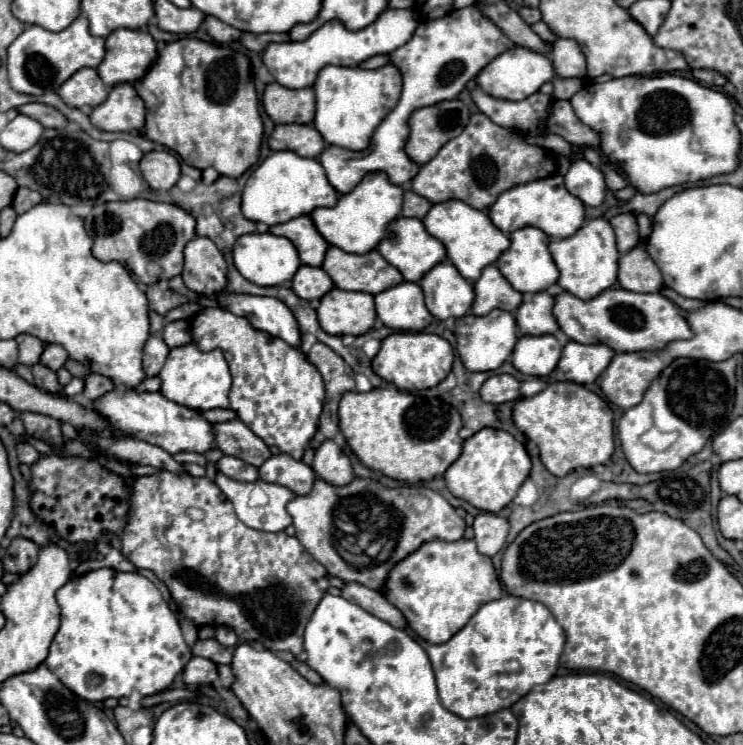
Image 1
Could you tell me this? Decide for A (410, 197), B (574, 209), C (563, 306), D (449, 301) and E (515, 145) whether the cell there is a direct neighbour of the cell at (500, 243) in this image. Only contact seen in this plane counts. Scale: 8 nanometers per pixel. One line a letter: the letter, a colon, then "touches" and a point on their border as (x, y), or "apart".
A: touches (427, 211)
B: touches (495, 225)
C: apart
D: touches (458, 271)
E: touches (462, 201)

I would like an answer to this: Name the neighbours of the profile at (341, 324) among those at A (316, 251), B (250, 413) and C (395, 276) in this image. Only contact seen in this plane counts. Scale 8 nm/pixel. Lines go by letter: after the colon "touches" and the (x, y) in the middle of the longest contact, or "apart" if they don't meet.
A: apart
B: apart
C: touches (353, 290)

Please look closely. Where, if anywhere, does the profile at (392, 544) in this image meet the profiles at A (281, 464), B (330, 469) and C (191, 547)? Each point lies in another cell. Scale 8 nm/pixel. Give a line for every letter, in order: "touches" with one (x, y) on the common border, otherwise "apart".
A: touches (310, 490)
B: touches (335, 485)
C: touches (312, 556)

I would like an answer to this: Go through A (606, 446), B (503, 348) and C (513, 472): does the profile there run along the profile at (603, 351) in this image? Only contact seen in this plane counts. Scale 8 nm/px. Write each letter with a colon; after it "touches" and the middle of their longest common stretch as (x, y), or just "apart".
A: touches (576, 382)
B: apart
C: apart

